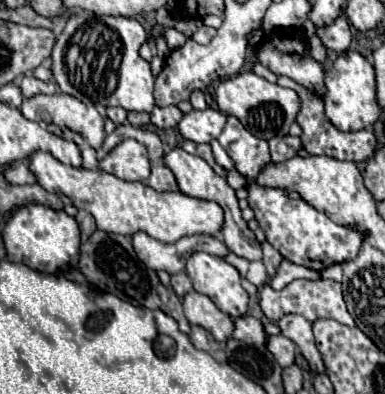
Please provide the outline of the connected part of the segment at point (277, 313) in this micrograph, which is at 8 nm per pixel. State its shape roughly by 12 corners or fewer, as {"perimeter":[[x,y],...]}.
{"perimeter":[[296,279],[266,283],[260,307],[270,321],[298,313],[310,323],[354,327],[340,283]]}

